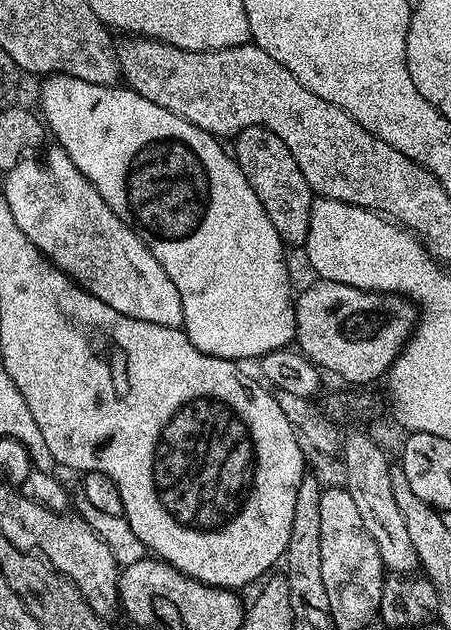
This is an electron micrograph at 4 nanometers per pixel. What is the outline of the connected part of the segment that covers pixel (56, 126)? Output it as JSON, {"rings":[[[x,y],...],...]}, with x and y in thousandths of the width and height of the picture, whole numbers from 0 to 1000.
{"rings":[[[118,117],[93,125],[95,138],[86,143],[86,168],[95,173],[91,179],[93,192],[102,205],[122,217],[120,224],[171,260],[171,267],[224,305],[233,324],[259,337],[259,343],[277,354],[288,365],[304,373],[348,406],[366,438],[392,451],[392,463],[401,470],[401,489],[406,490],[404,525],[419,533],[419,540],[446,559],[463,565],[483,568],[510,568],[532,571],[530,568],[559,568],[572,571],[583,563],[594,562],[599,556],[623,556],[643,551],[654,543],[654,487],[650,484],[650,460],[645,467],[645,441],[636,437],[636,416],[627,411],[627,397],[632,387],[614,375],[614,362],[605,362],[605,349],[579,330],[579,317],[570,317],[570,305],[552,298],[552,286],[543,286],[543,273],[534,273],[528,257],[492,232],[488,221],[475,213],[455,210],[419,190],[339,165],[339,159],[322,159],[302,143],[275,140],[271,135],[226,137],[224,133],[197,133],[193,127],[171,127],[162,121],[142,117]]]}

